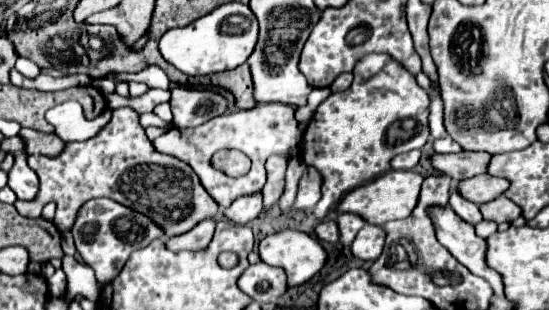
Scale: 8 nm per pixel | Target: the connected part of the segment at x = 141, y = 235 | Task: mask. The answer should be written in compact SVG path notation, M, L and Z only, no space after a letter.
M94 198L80 208L76 224L72 228L72 236L84 264L88 264L96 272L96 280L100 284L106 284L122 270L124 262L134 250L144 248L152 240L160 238L162 230L154 222L150 222L146 216L140 216L138 212L110 198Z

